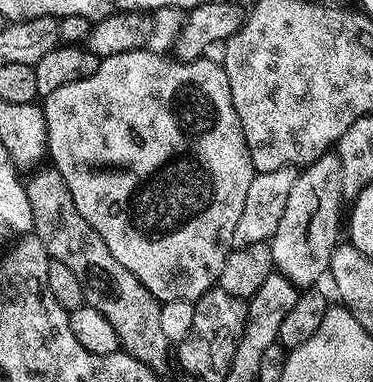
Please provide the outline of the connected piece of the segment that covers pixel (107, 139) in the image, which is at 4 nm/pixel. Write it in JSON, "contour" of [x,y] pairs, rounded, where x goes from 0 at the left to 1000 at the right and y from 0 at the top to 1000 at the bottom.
{"contour":[[[391,131],[303,141],[273,149],[260,183],[239,194],[239,204],[217,204],[217,215],[185,215],[185,225],[164,225],[164,236],[142,236],[142,246],[131,246],[113,264],[110,280],[121,298],[134,427],[164,455],[174,487],[185,487],[185,508],[196,508],[196,531],[206,537],[206,550],[217,550],[217,571],[228,571],[228,581],[239,581],[239,592],[249,592],[249,602],[271,613],[282,644],[292,644],[292,665],[303,665],[303,675],[314,675],[314,686],[324,686],[335,707],[357,715],[389,749],[389,759],[399,759],[399,770],[418,775],[429,791],[440,785],[520,791],[539,780],[539,770],[579,751],[592,696],[603,696],[603,675],[622,654],[625,599],[646,571],[668,476],[678,476],[686,453],[668,414],[635,288],[625,288],[625,246],[614,236],[614,204],[603,204],[595,168],[552,152],[475,157]]]}

